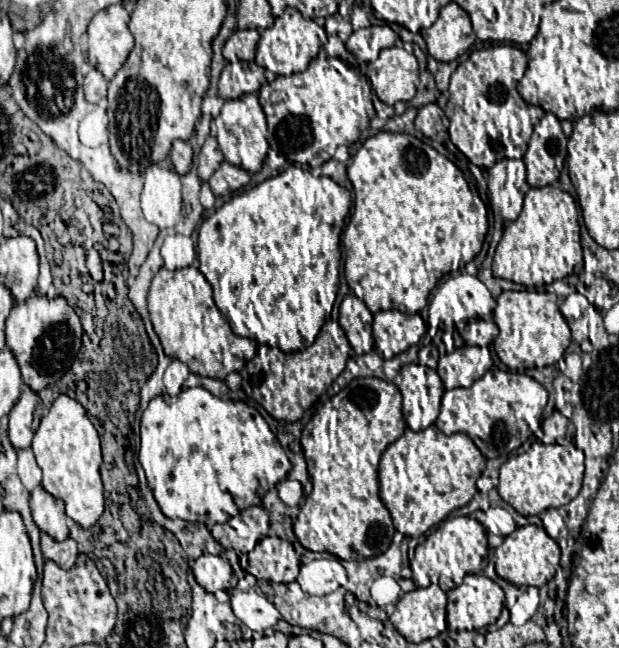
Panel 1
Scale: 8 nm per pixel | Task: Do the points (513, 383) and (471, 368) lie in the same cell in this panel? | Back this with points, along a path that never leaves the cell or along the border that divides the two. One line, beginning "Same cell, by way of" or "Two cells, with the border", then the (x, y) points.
Two cells, with the border (446, 391), (459, 387), (469, 388), (493, 367)

